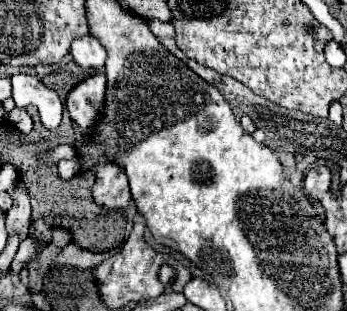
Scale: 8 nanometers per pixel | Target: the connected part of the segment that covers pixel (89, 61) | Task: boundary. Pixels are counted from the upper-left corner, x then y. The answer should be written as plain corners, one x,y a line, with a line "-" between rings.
88,34
88,38
78,38
72,42
70,50
74,62
82,68
92,68
92,70
102,70
106,62
106,50
104,46

